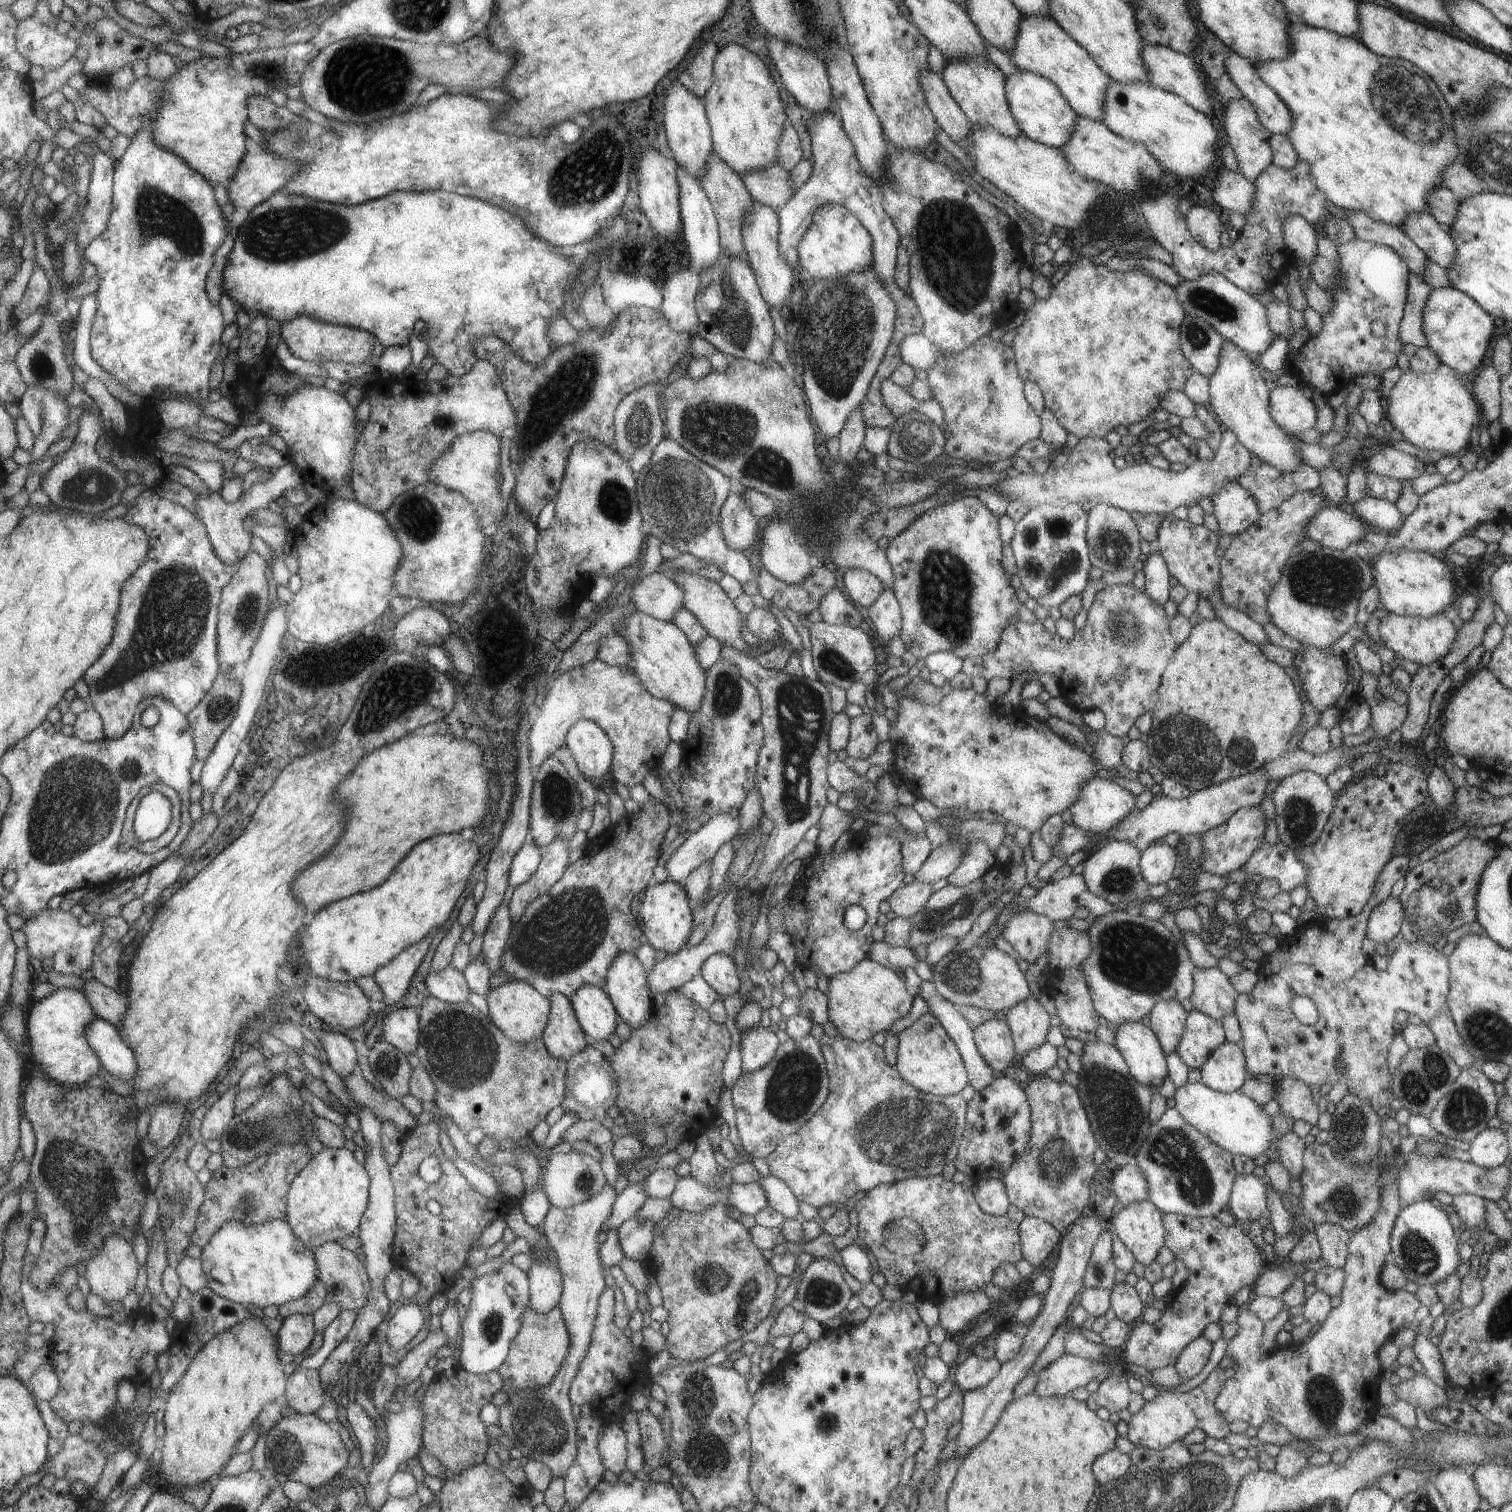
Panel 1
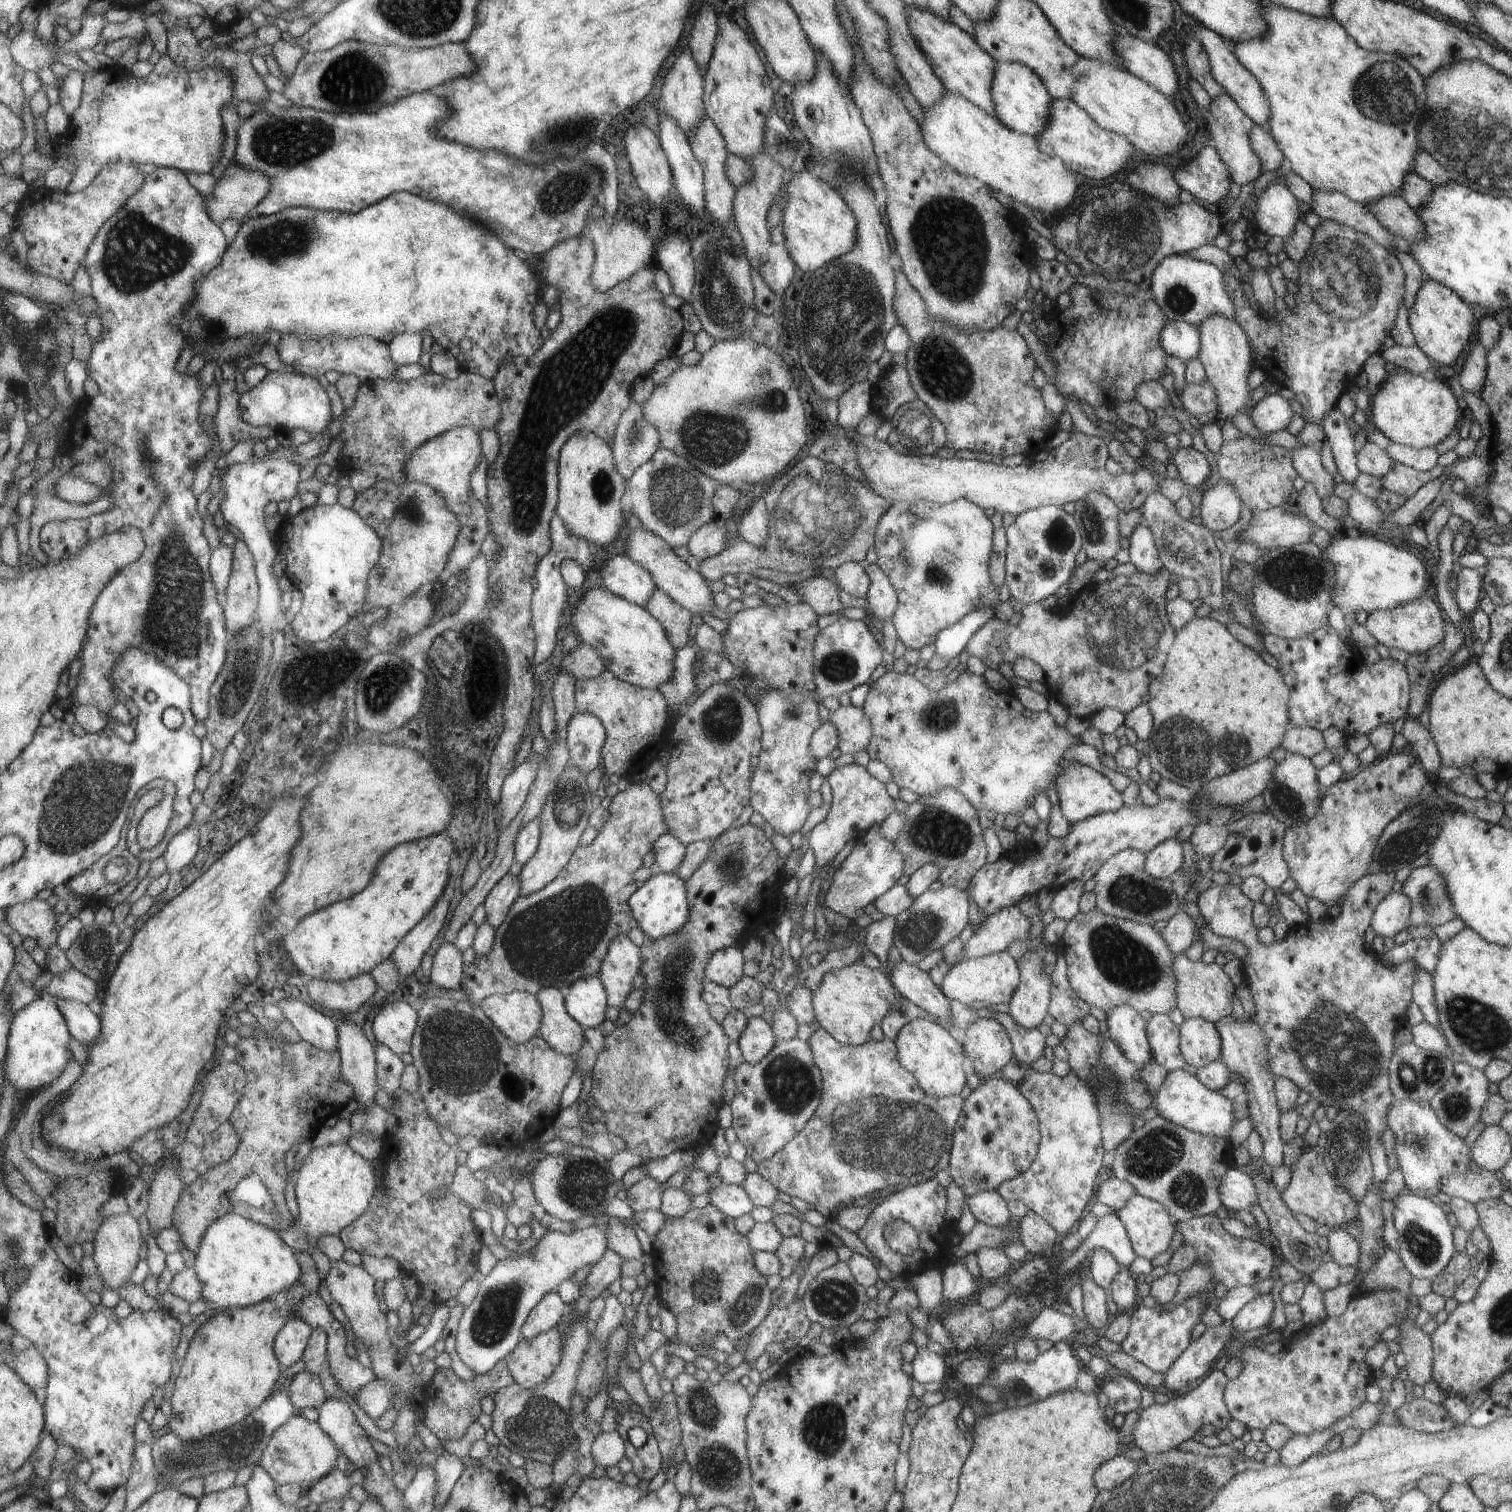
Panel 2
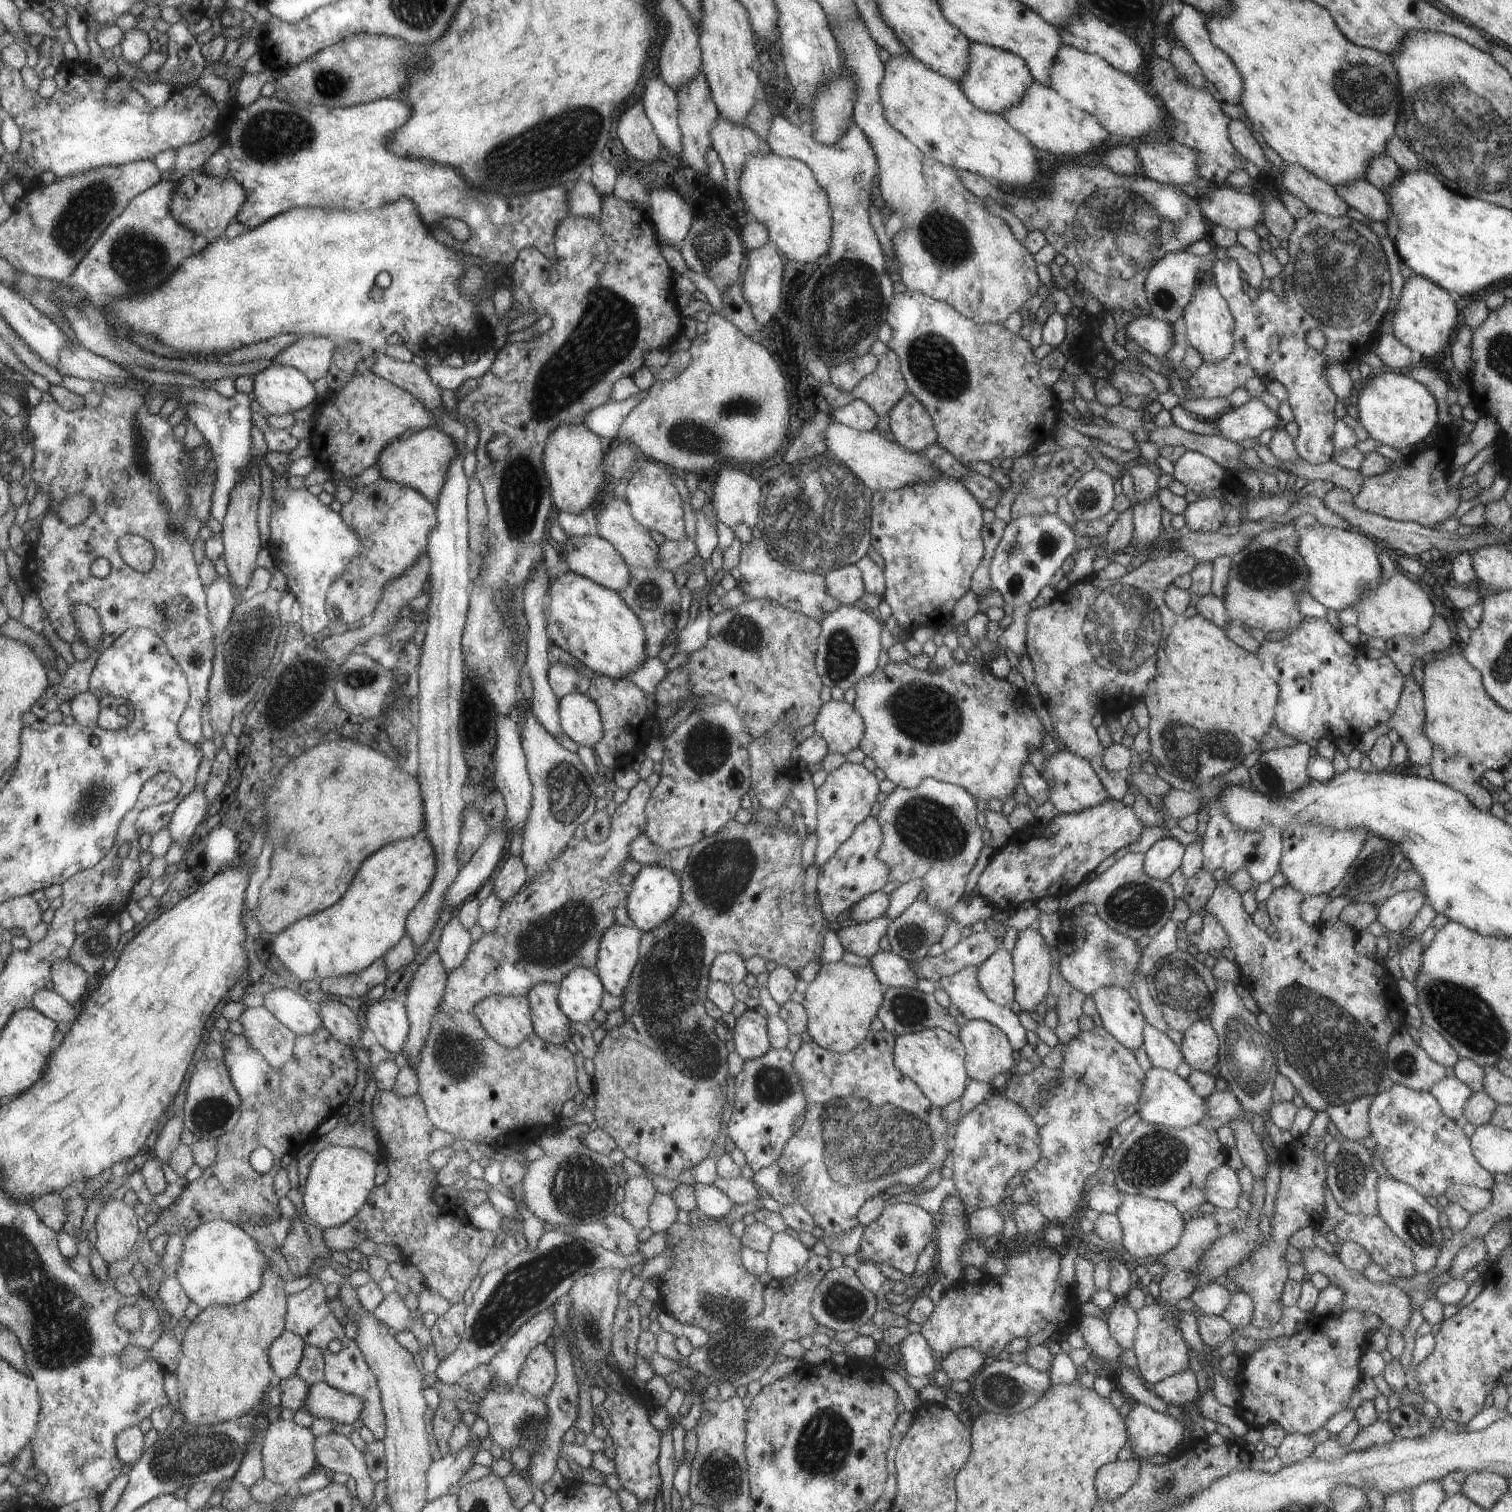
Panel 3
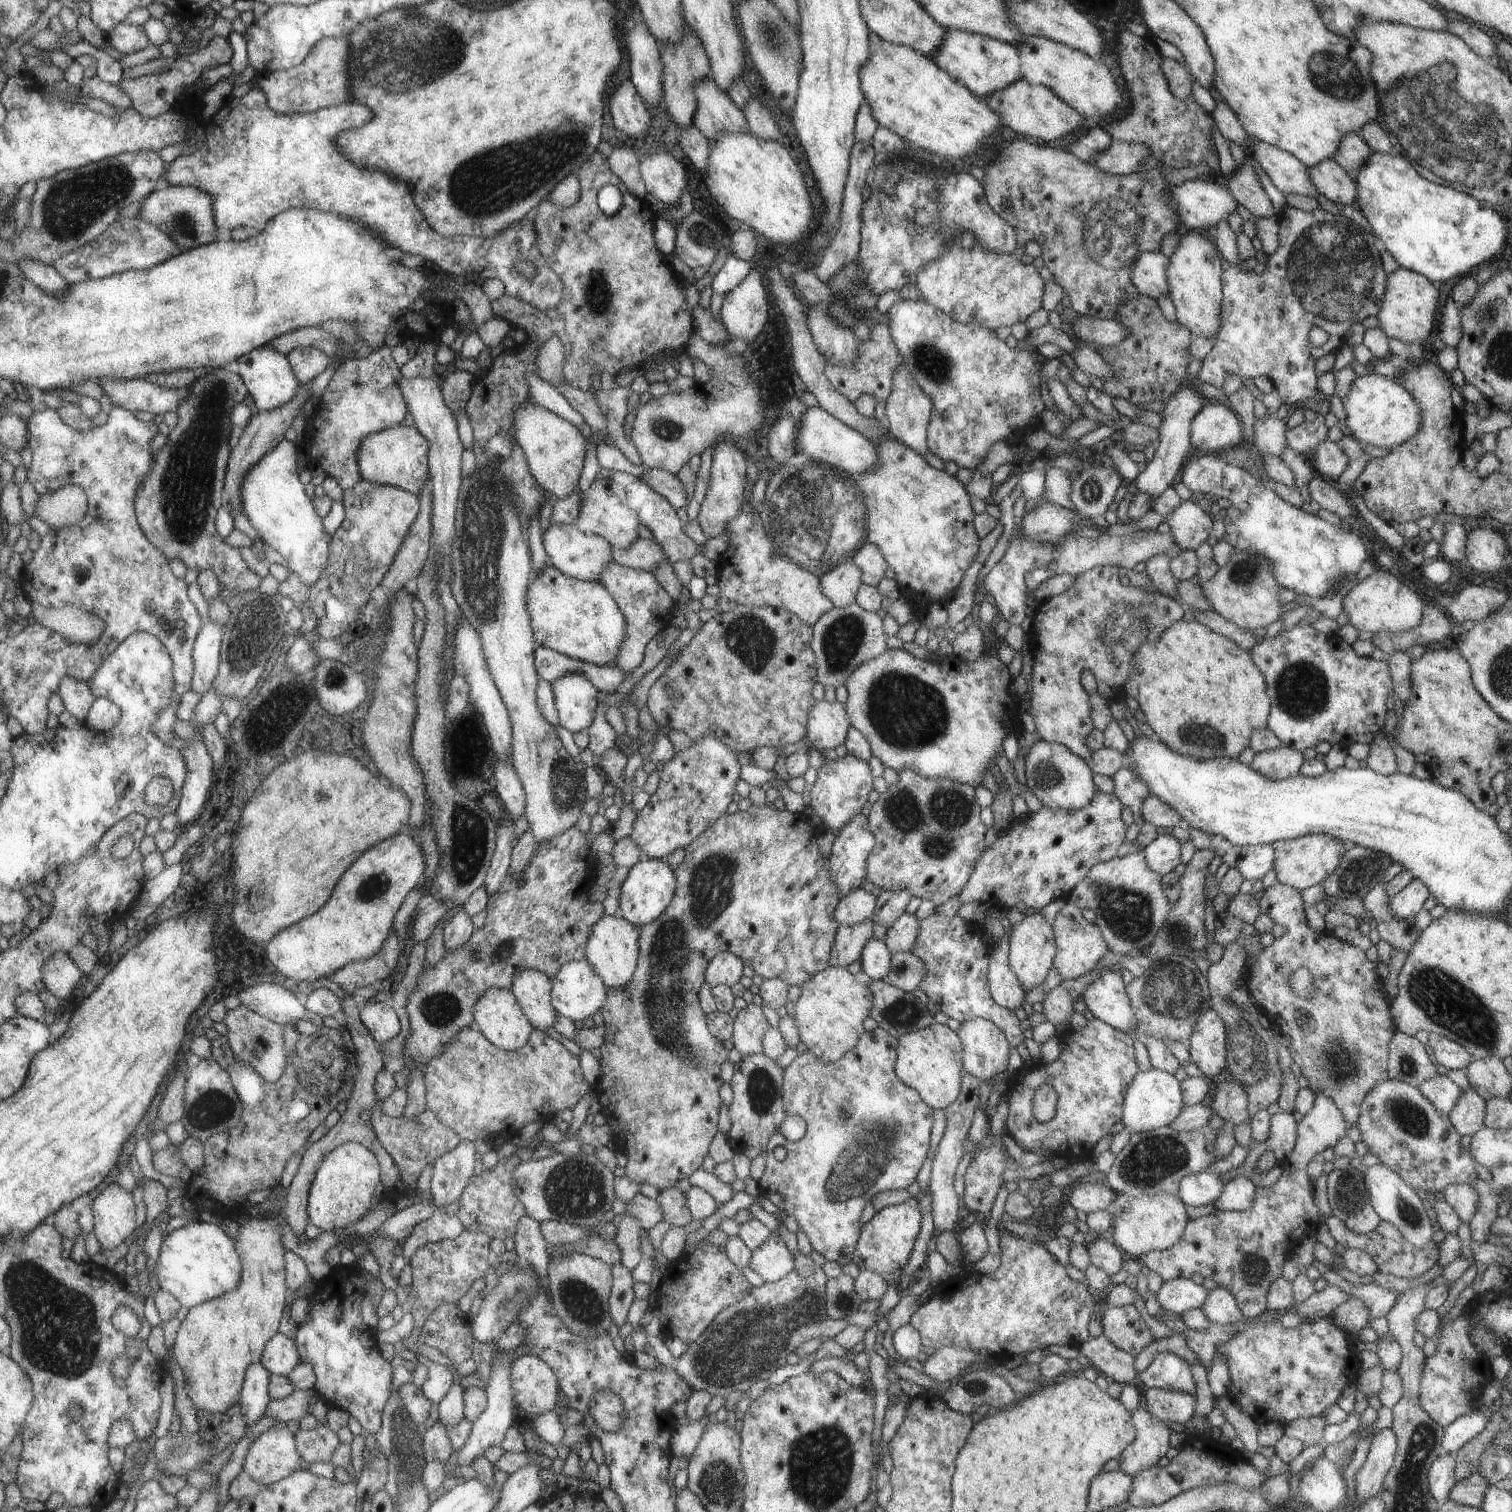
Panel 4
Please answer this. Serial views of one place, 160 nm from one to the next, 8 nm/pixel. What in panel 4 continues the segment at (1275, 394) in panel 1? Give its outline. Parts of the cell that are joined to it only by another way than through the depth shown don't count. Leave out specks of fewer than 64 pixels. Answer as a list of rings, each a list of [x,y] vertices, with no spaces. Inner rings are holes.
[[[1209,401],[1191,419],[1189,436],[1191,456],[1216,454],[1242,440],[1241,422],[1226,402]]]

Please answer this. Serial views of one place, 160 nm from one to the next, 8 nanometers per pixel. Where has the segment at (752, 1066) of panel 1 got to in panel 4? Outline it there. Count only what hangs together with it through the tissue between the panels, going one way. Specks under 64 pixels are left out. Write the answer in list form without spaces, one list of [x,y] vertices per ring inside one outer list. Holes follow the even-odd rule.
[[[748,1003],[739,1009],[732,1021],[733,1047],[741,1055],[752,1055],[763,1052],[762,1040],[767,1031],[767,1020],[759,1006]]]

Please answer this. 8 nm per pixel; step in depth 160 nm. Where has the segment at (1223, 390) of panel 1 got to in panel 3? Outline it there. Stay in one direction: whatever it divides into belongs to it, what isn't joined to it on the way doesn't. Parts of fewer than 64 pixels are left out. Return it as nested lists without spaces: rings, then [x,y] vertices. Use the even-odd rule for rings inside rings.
[[[1211,268],[1211,273],[1207,273],[1198,282],[1198,285],[1193,289],[1191,298],[1189,299],[1189,302],[1183,307],[1181,316],[1179,318],[1179,322],[1181,323],[1181,326],[1183,326],[1183,329],[1184,329],[1184,335],[1185,335],[1187,344],[1191,345],[1193,348],[1195,348],[1195,350],[1197,350],[1197,352],[1199,352],[1199,354],[1201,354],[1203,361],[1210,362],[1211,364],[1215,364],[1217,361],[1220,361],[1221,359],[1224,359],[1227,355],[1231,354],[1232,348],[1235,344],[1235,340],[1233,340],[1233,330],[1235,328],[1234,318],[1232,316],[1232,313],[1229,312],[1229,307],[1226,300],[1224,298],[1221,298],[1221,296],[1219,296],[1219,293],[1220,291],[1214,284],[1214,280],[1212,278],[1212,268]]]

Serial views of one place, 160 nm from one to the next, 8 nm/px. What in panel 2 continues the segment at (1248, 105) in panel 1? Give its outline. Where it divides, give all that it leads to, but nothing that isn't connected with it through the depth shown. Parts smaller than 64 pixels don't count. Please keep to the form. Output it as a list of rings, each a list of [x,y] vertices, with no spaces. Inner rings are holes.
[[[1226,93],[1217,96],[1217,98],[1210,98],[1209,112],[1203,111],[1204,118],[1206,119],[1207,132],[1212,137],[1213,147],[1215,152],[1219,154],[1219,160],[1225,164],[1229,178],[1237,184],[1243,186],[1249,182],[1253,182],[1260,176],[1261,172],[1259,157],[1248,143],[1248,135],[1254,123],[1251,118],[1247,116],[1233,100],[1231,96]]]

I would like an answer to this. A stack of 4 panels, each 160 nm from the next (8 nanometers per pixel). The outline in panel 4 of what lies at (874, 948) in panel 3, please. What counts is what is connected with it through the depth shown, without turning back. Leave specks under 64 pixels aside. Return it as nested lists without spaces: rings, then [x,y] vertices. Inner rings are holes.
[[[871,920],[845,926],[840,925],[836,931],[828,964],[831,967],[847,968],[848,964],[860,958],[860,952],[871,939]]]

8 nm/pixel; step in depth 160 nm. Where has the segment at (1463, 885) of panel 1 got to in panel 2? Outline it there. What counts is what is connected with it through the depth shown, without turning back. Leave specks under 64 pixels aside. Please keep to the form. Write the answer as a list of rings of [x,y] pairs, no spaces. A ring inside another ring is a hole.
[[[1429,864],[1411,869],[1401,883],[1400,892],[1412,902],[1407,926],[1434,929],[1456,918],[1444,889],[1443,877]]]

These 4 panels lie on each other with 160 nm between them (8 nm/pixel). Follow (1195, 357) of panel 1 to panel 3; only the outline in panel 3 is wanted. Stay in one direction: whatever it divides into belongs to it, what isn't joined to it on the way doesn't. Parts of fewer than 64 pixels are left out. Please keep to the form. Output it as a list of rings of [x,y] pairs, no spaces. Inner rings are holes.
[[[1151,314],[1131,320],[1125,326],[1124,335],[1141,349],[1158,357],[1165,356],[1174,343],[1170,324],[1153,318]]]

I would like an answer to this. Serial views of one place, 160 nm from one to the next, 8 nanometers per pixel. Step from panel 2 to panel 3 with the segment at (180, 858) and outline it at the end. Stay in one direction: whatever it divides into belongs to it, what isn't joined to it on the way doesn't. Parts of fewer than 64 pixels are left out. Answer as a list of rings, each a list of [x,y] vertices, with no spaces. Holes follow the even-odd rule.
[[[205,786],[203,789],[195,787],[177,806],[169,824],[173,841],[179,841],[182,845],[189,842],[195,828],[207,818],[209,806]]]

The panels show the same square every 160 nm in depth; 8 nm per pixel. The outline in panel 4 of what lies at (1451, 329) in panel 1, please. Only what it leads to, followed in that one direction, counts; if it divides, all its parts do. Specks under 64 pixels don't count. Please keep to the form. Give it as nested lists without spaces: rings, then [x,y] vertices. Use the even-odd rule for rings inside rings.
[[[1397,267],[1387,275],[1383,304],[1376,314],[1378,327],[1388,339],[1396,338],[1406,345],[1413,340],[1420,342],[1435,322],[1437,296],[1439,292],[1435,290],[1435,286],[1431,284],[1428,277],[1403,267]]]

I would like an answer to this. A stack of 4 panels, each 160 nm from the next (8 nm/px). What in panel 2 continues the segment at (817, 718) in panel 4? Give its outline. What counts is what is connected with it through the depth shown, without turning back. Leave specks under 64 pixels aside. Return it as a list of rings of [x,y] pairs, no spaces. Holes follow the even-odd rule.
[[[839,706],[830,714],[831,724],[837,728],[837,750],[841,755],[865,750],[872,739],[872,724],[868,714],[855,706]]]

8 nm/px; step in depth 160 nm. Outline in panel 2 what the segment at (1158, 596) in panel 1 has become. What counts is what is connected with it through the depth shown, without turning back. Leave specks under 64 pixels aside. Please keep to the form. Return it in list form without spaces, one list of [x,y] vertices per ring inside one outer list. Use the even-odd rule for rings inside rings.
[[[1143,522],[1137,524],[1137,528],[1133,528],[1128,539],[1129,561],[1137,569],[1137,572],[1151,576],[1151,574],[1157,574],[1164,569],[1159,560],[1154,538],[1146,524]]]

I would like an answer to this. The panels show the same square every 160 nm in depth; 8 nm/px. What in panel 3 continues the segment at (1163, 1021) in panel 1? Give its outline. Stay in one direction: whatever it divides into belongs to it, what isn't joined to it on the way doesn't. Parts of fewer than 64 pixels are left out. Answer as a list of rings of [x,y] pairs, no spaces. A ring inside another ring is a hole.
[[[1144,1023],[1142,1049],[1150,1060],[1151,1067],[1175,1073],[1175,1068],[1183,1061],[1179,1048],[1159,1029]]]

